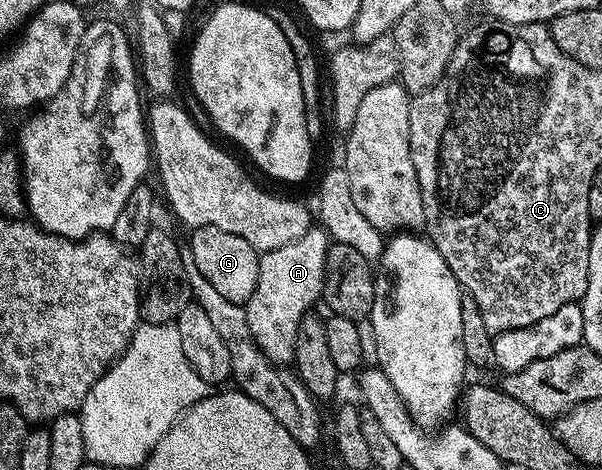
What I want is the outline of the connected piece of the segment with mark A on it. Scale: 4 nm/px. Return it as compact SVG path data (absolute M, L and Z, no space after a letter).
M312 228L305 232L305 236L281 248L260 253L257 288L253 288L253 296L245 303L245 309L249 332L258 350L270 363L294 363L299 325L312 309L310 306L323 297L328 245L326 229Z

